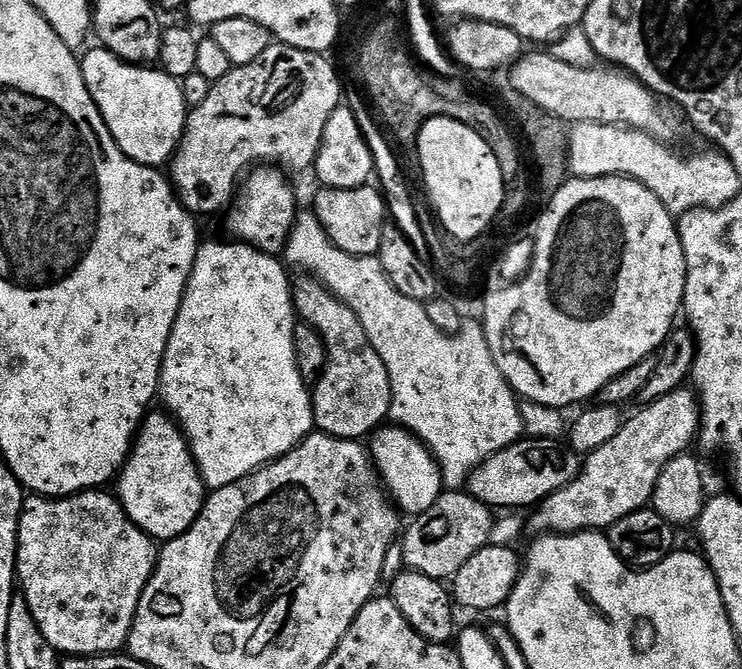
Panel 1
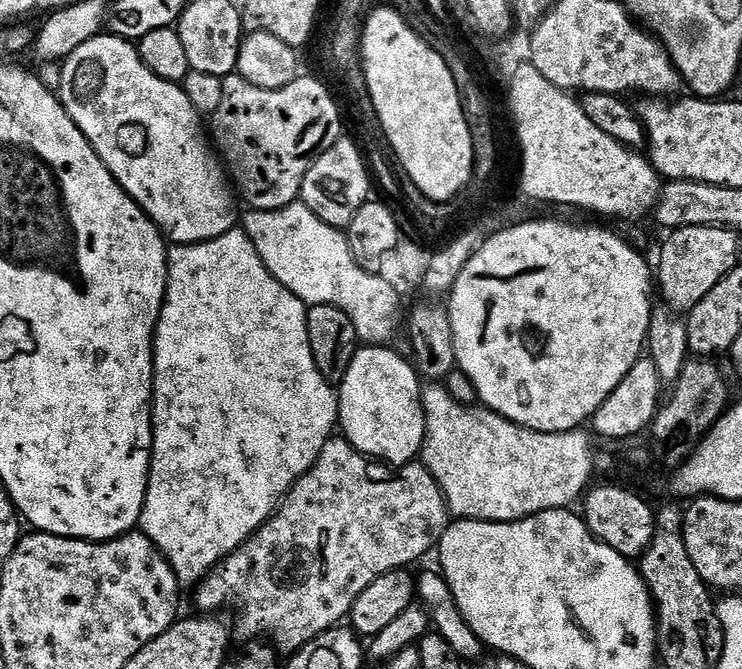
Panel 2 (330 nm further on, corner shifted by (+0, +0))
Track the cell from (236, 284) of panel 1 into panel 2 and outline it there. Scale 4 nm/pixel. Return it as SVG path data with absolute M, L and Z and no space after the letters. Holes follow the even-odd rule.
M237 226L218 238L197 244L172 244L168 250L168 285L160 320L156 324L154 363L152 366L152 461L148 467L148 489L140 515L139 531L170 562L181 585L196 586L231 554L237 552L280 507L281 500L297 484L322 454L322 446L333 439L338 428L340 401L337 389L322 378L310 350L310 334L306 330L308 308L258 258L254 242Z

